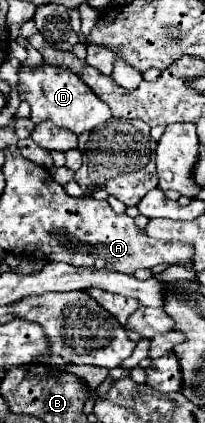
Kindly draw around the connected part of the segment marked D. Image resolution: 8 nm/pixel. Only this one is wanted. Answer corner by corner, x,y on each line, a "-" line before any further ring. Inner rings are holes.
43,64
37,70
21,68
21,80
19,80
19,92
21,100
27,100
31,106
31,120
39,124
41,120
53,120
57,126
67,128
75,134
83,134
87,130
93,130
105,122
111,120
111,110
105,102
101,102
93,90
83,84
71,70
67,68
55,68
49,64

